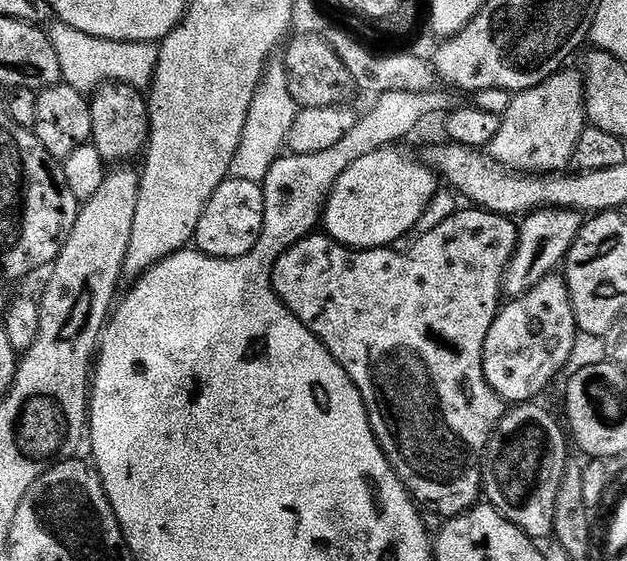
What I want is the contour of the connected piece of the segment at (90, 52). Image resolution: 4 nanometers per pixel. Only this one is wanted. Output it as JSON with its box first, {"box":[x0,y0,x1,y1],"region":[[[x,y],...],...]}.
{"box":[48,22,158,93],"region":[[[61,22],[49,25],[48,35],[56,58],[60,62],[62,80],[77,92],[89,93],[103,82],[127,84],[139,90],[149,89],[154,83],[154,67],[158,65],[158,48],[153,43],[120,42],[84,34]]]}

